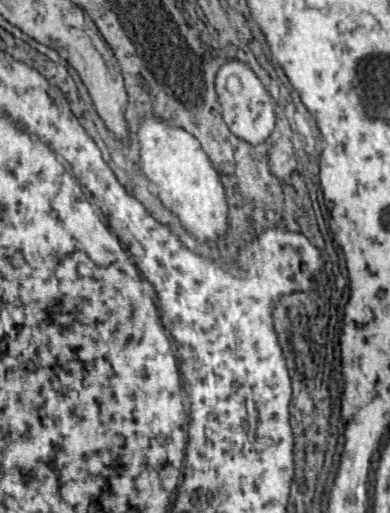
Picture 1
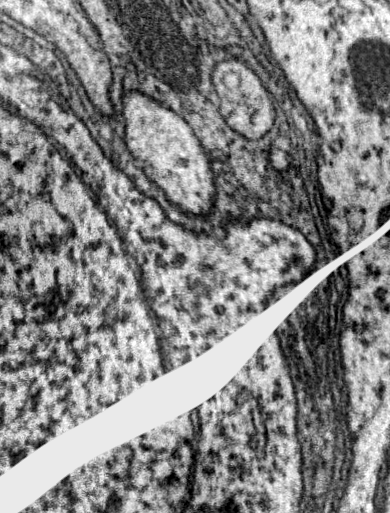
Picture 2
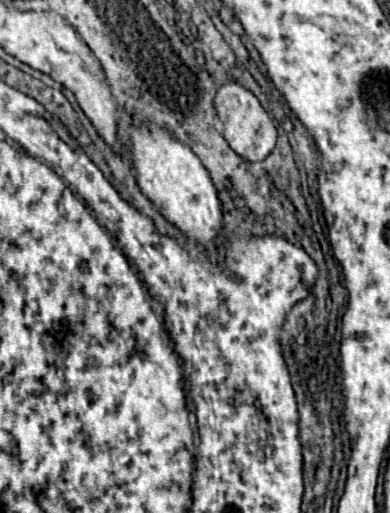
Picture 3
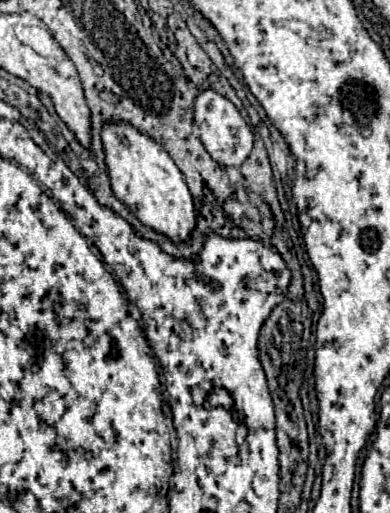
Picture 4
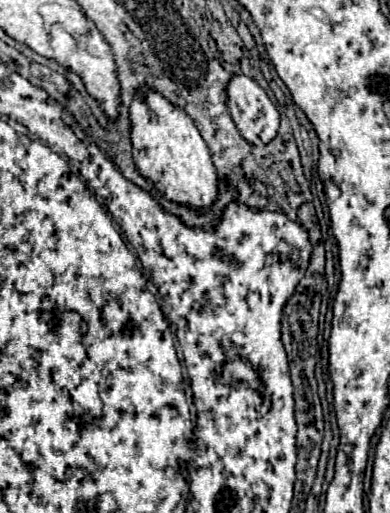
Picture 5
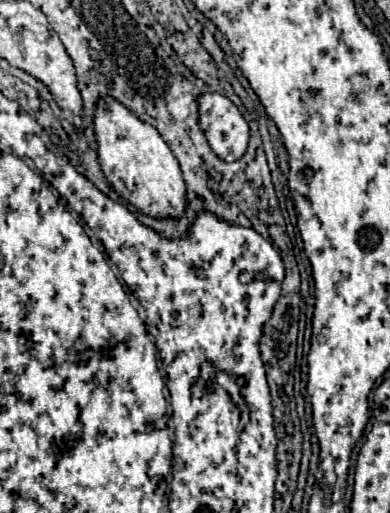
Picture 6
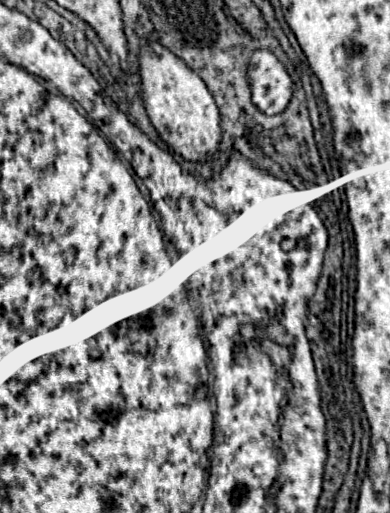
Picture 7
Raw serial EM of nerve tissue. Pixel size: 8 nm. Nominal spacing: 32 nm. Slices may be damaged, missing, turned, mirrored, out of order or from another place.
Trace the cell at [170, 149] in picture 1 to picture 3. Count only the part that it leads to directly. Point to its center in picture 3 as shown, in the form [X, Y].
[169, 174]

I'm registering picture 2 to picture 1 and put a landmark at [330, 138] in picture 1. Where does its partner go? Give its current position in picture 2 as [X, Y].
[327, 132]

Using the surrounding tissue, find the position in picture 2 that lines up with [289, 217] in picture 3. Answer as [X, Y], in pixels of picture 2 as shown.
[285, 198]

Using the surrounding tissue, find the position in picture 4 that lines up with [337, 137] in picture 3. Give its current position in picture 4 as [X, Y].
[313, 142]

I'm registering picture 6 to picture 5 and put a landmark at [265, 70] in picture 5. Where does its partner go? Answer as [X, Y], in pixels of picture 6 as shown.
[236, 82]

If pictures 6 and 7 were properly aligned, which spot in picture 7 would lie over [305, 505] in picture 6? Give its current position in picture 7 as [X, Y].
[357, 488]

